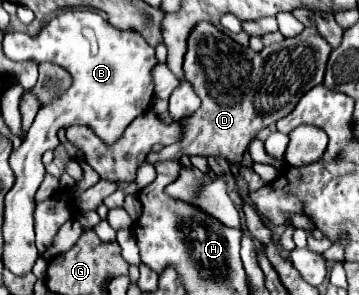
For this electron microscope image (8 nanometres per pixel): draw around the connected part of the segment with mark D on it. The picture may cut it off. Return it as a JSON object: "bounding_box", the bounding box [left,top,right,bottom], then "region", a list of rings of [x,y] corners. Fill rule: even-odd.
{"bounding_box":[146,24,332,164],"region":[[[198,24],[188,38],[188,52],[184,56],[184,74],[186,80],[192,84],[194,92],[198,94],[198,98],[202,100],[202,106],[190,118],[184,118],[182,122],[184,136],[180,144],[162,148],[160,152],[151,151],[146,160],[150,164],[156,164],[160,160],[179,160],[182,154],[188,154],[188,156],[206,156],[206,158],[220,156],[240,164],[244,152],[250,146],[252,136],[256,136],[262,128],[278,122],[280,118],[288,116],[300,102],[300,96],[308,92],[308,88],[322,84],[330,50],[332,50],[330,44],[316,32],[314,26],[304,28],[304,32],[296,38],[286,38],[280,44],[272,44],[260,52],[254,52],[252,48],[236,44],[232,38],[222,34],[212,24]]]}

